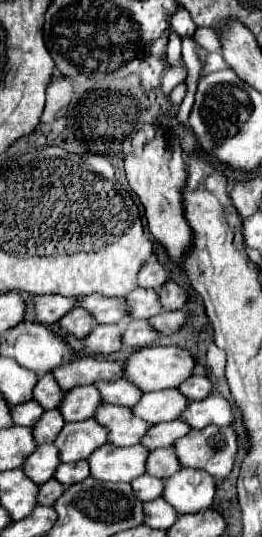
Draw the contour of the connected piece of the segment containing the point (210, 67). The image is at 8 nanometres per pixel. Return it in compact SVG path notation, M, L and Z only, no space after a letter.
M220 52L208 54L208 58L206 58L204 66L202 66L202 76L204 76L204 74L210 74L210 72L216 72L216 70L224 70L224 68L226 68L226 64L224 64Z

